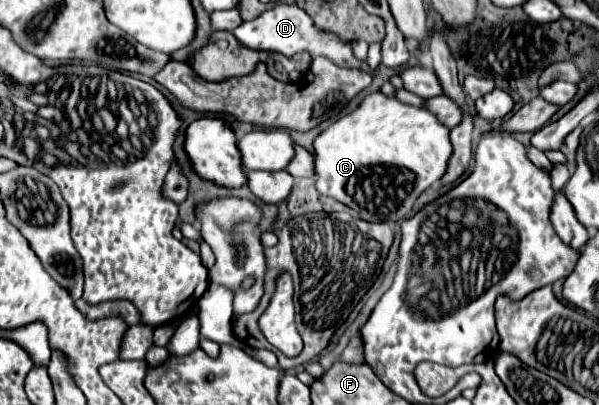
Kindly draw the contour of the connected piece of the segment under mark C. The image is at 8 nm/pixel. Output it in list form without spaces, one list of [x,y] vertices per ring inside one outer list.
[[[381,92],[367,94],[353,112],[335,120],[315,138],[313,148],[317,190],[347,204],[367,222],[403,220],[411,212],[419,194],[445,174],[451,156],[449,130],[433,114],[425,112],[425,108],[403,104],[395,96],[385,96]]]

